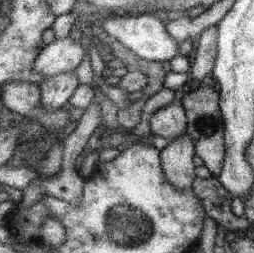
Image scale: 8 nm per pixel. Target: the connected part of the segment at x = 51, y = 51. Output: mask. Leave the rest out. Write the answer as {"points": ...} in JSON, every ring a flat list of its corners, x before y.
{"points":[[57,38,41,49,39,56,33,61,32,70,45,79,57,76,62,72,76,69,83,60,84,50,81,41,73,39]]}

